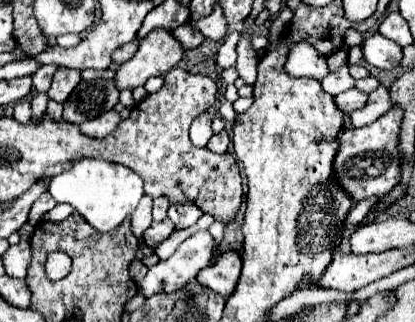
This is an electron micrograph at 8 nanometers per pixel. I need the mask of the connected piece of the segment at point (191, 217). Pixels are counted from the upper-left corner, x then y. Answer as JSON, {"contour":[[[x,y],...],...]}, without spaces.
{"contour":[[[191,201],[173,203],[169,207],[169,219],[177,225],[177,229],[185,229],[185,227],[195,225],[201,215],[203,215],[201,209],[197,209],[197,205],[193,205]]]}

